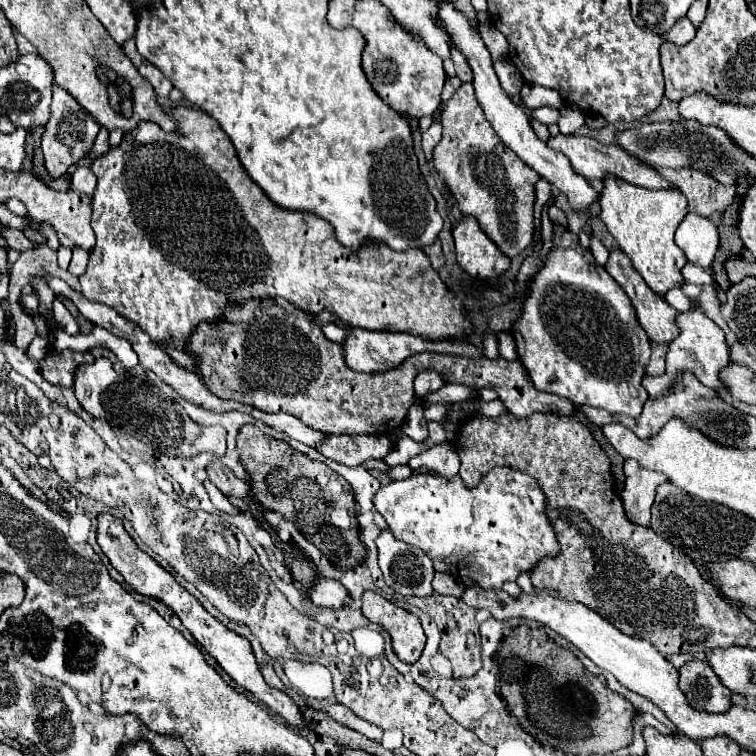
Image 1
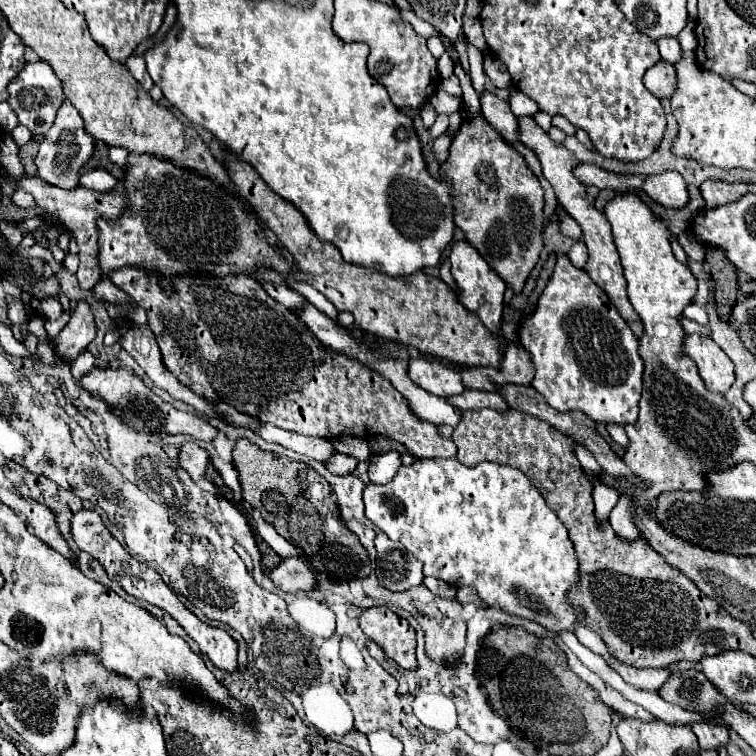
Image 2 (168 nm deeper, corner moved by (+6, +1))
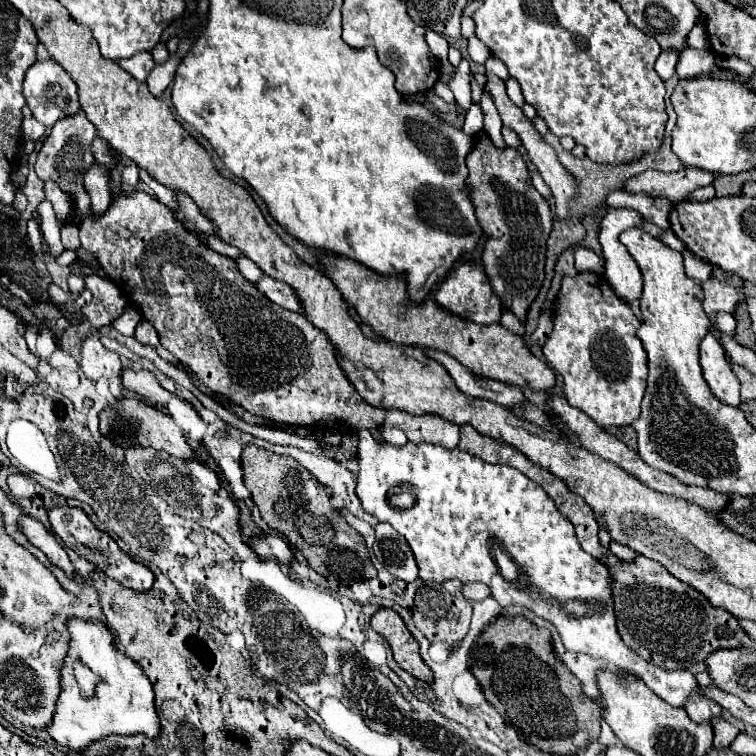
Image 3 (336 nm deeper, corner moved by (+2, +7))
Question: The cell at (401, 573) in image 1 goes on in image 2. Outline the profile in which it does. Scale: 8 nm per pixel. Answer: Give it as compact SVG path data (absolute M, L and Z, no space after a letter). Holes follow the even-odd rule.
M382 532L376 536L374 542L378 552L376 576L384 588L400 592L422 584L424 564L416 556L412 556L404 546L400 546L400 542L392 542Z

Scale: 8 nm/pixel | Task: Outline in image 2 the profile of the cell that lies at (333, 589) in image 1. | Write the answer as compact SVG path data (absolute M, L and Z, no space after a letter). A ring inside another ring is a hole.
M284 558L278 568L270 572L270 578L286 594L312 592L318 586L314 572L300 558Z

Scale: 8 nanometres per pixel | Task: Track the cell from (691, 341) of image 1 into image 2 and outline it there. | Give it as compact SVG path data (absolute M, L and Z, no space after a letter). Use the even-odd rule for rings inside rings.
M688 334L682 344L682 354L696 362L708 390L724 394L732 386L734 364L710 336Z

